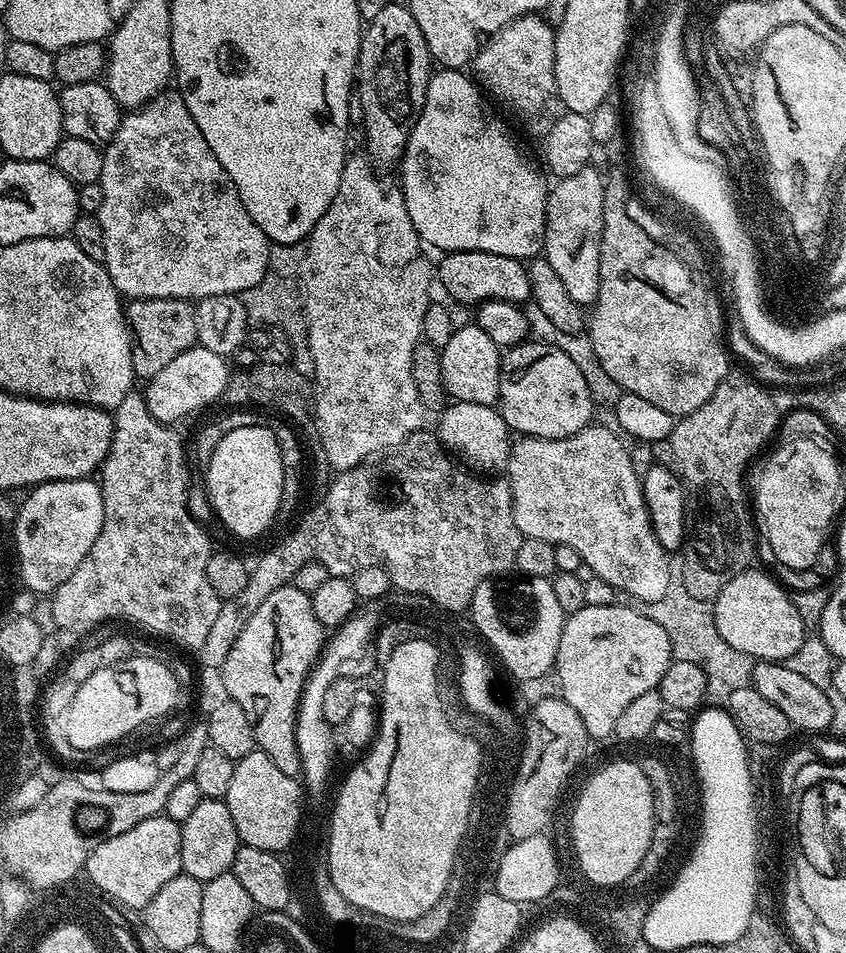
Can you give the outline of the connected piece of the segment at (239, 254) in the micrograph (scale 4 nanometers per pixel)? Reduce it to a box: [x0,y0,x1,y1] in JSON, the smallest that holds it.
[98,94,270,302]

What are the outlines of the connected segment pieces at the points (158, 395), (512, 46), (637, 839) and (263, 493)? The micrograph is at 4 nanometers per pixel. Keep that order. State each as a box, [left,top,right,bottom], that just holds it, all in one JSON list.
[[142,347,230,425],[470,14,566,134],[576,758,652,881],[206,423,285,540]]

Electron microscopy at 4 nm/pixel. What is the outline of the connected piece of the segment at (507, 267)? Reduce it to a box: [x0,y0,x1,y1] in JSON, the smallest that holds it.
[438,250,533,306]

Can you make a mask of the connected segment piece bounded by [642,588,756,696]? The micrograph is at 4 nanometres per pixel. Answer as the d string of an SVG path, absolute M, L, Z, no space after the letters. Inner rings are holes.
M682 588L673 589L668 596L658 602L646 603L642 610L652 621L666 629L672 642L673 657L676 660L702 665L710 681L708 691L713 695L727 696L736 689L747 687L753 679L756 664L751 656L736 650L722 638L713 616L713 605L706 600L696 599ZM732 656L732 660L724 660Z

